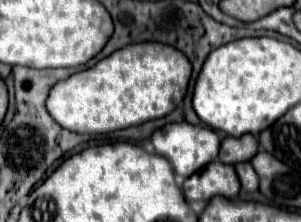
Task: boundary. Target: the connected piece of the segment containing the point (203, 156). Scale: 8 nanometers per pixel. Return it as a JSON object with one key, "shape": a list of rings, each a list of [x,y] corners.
{"shape":[[[187,121],[161,127],[151,141],[155,151],[167,157],[181,177],[203,169],[207,163],[215,161],[219,153],[219,135],[213,129],[197,127]]]}

